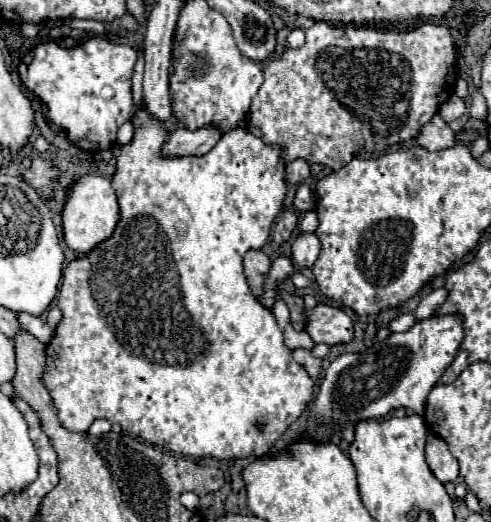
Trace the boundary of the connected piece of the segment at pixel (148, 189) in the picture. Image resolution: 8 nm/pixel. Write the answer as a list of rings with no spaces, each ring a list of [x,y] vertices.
[[[144,105],[138,107],[132,119],[134,137],[126,145],[114,145],[112,155],[116,159],[116,173],[112,177],[112,187],[118,195],[120,221],[108,237],[90,249],[84,257],[78,257],[66,265],[62,271],[62,285],[58,293],[58,307],[62,311],[62,321],[56,325],[52,341],[46,345],[46,363],[42,373],[42,383],[48,389],[52,403],[58,411],[58,421],[62,427],[78,433],[86,433],[92,421],[108,419],[110,423],[122,425],[124,431],[162,447],[164,451],[176,455],[192,457],[214,457],[214,459],[236,459],[236,457],[262,457],[274,443],[284,435],[284,431],[306,411],[314,397],[314,381],[302,365],[292,359],[292,351],[284,345],[282,329],[278,327],[272,311],[264,307],[248,289],[242,259],[250,249],[260,249],[268,237],[276,215],[282,209],[288,187],[284,181],[284,163],[280,145],[268,145],[244,127],[230,129],[222,135],[218,145],[206,155],[188,155],[188,157],[164,157],[162,147],[170,133],[164,129],[164,123],[152,117]]]

